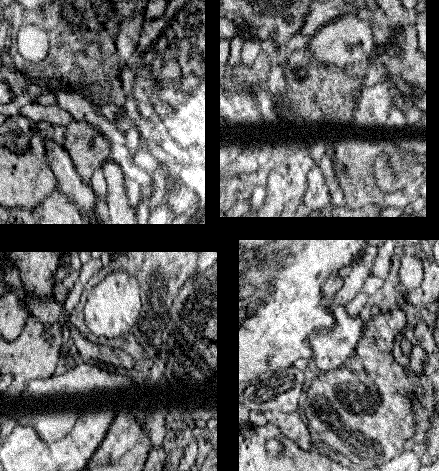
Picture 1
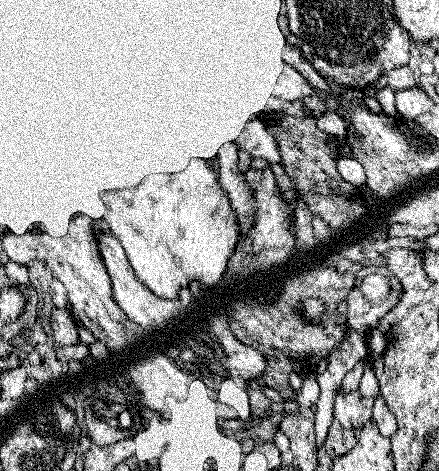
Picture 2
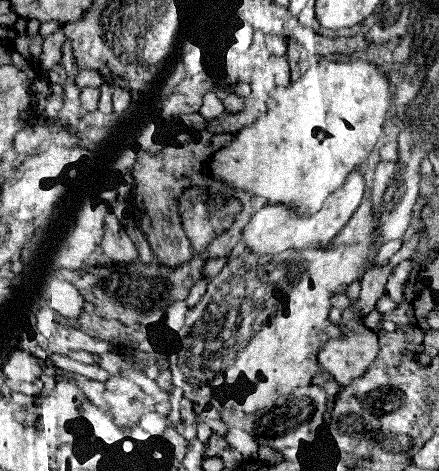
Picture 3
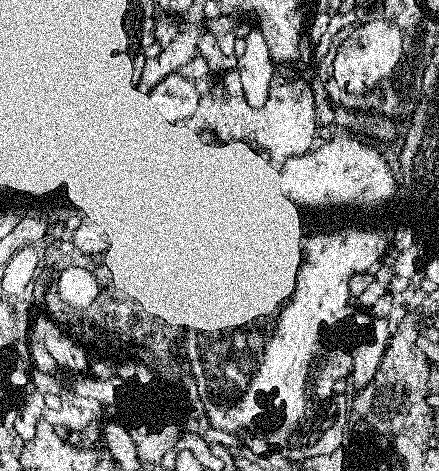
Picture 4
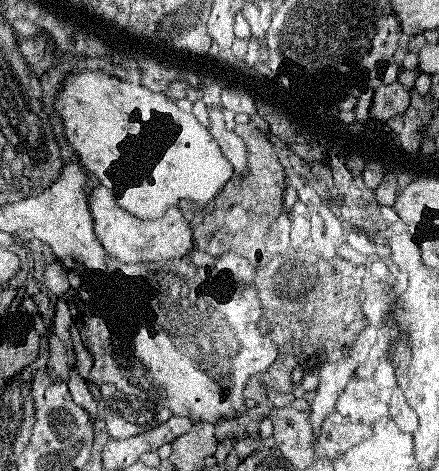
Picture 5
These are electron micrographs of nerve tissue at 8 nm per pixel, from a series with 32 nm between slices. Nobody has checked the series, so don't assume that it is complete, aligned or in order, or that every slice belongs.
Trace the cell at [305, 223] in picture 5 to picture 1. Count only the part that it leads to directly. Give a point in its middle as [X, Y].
[317, 194]

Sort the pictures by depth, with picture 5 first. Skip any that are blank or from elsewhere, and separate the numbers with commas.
5, 2, 4, 1, 3

